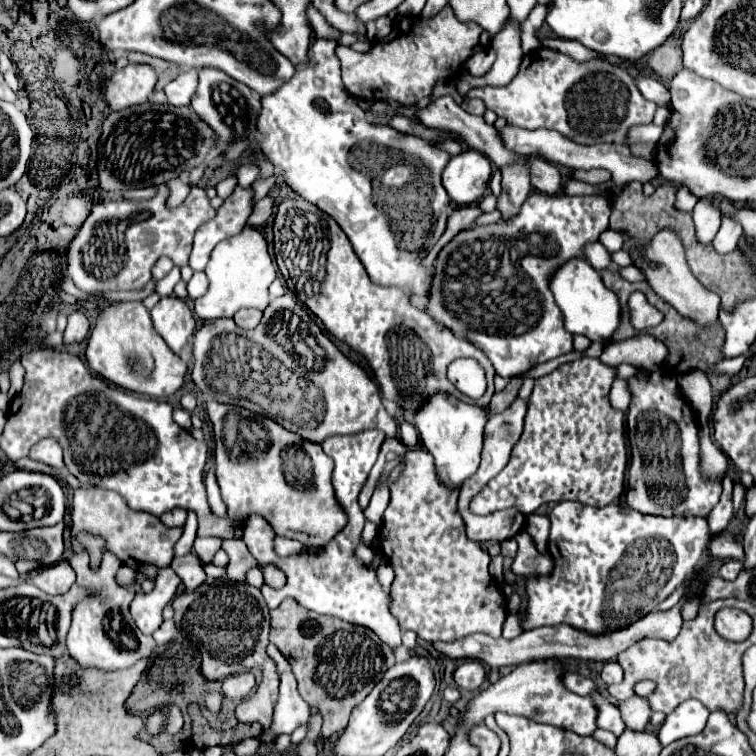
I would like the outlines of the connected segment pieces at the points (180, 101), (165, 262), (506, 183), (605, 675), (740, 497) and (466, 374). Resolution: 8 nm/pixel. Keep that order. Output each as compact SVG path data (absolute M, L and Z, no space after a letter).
M189 70L187 74L179 74L175 80L171 80L165 86L165 94L167 94L167 102L175 104L175 106L189 106L191 98L197 90L197 70Z
M159 258L157 260L157 264L153 266L153 270L151 270L151 274L153 274L153 280L161 280L161 278L165 278L169 272L171 272L171 268L173 268L173 260L169 260L169 258Z
M513 164L501 172L503 172L503 188L497 198L497 210L501 212L501 220L511 220L519 214L529 194L529 170L527 164Z
M605 662L603 670L601 670L601 678L605 684L617 684L623 680L623 668L619 666L619 662Z
M735 482L735 488L733 488L733 514L737 514L741 510L745 502L745 486L741 482Z
M474 359L453 361L448 367L447 378L469 398L479 398L486 391L485 371Z

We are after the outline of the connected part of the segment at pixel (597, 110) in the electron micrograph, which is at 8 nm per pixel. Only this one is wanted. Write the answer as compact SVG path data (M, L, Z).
M537 48L523 56L517 76L507 86L471 88L469 98L481 98L489 110L503 116L509 126L547 128L577 140L577 144L625 142L627 130L635 124L653 122L655 104L645 100L627 70L603 60L575 62L573 58L551 50Z

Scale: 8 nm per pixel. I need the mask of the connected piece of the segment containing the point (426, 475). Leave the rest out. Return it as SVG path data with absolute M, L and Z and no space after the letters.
M407 450L403 472L391 484L391 500L383 516L383 536L387 528L387 538L381 542L381 552L395 570L395 580L389 592L389 612L393 612L401 628L413 630L427 642L457 640L475 632L499 638L505 622L505 598L499 594L499 586L487 570L491 556L479 542L465 536L465 522L457 512L457 494L459 492L449 492L449 488L441 488L441 484L437 484L433 456L429 456L429 452Z

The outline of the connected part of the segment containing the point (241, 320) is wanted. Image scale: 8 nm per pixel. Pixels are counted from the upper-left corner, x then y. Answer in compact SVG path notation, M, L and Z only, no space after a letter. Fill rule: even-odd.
M241 310L237 312L237 316L233 318L241 328L255 328L261 322L263 312L261 310Z

